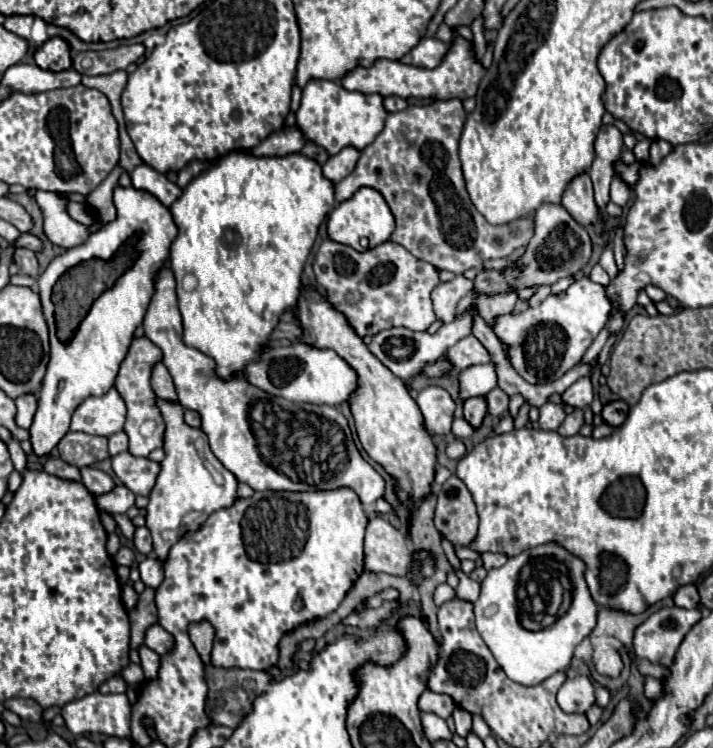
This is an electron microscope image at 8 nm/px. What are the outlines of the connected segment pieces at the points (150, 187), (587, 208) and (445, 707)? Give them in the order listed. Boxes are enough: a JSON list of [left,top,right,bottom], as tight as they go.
[[132,164,182,206],[562,174,598,226],[418,690,456,718]]

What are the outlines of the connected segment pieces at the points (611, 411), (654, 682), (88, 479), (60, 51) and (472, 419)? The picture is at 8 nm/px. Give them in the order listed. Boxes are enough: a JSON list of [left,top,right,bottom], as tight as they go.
[[602,400,630,426],[644,676,664,700],[80,466,114,496],[34,38,72,72],[464,396,486,428]]

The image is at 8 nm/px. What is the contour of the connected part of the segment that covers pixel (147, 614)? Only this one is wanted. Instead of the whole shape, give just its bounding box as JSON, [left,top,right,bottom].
[128,588,158,648]

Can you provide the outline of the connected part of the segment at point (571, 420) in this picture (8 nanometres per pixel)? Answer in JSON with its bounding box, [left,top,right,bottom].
[558,408,584,436]

